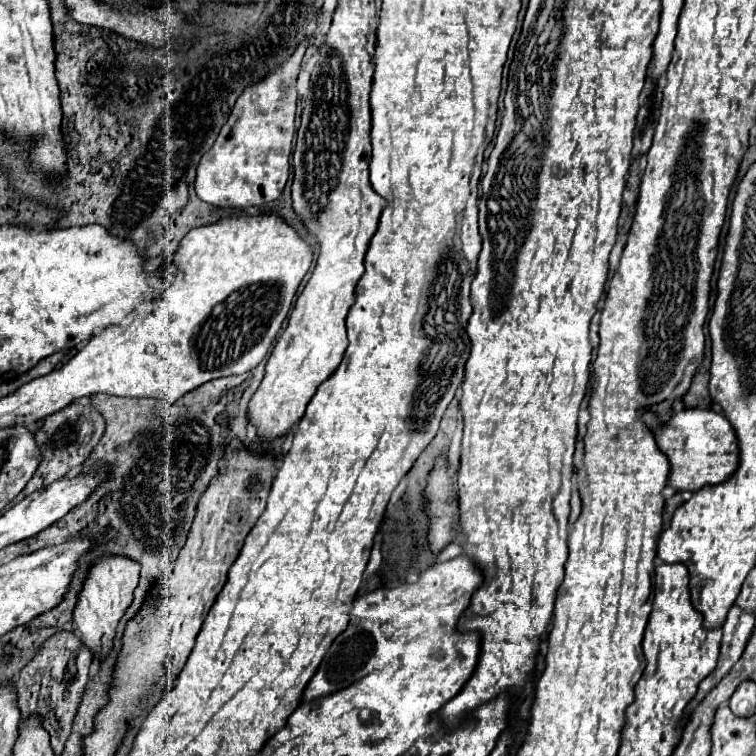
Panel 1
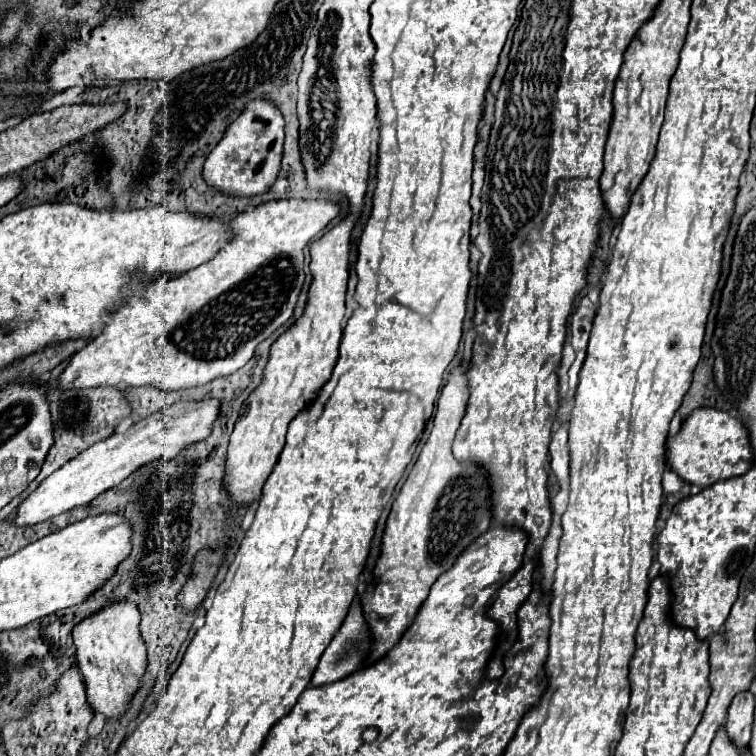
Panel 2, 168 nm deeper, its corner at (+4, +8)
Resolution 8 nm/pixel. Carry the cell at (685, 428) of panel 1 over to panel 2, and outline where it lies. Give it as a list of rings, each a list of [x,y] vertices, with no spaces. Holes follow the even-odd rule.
[[[696,409],[682,425],[678,435],[668,441],[668,465],[672,471],[676,471],[684,481],[698,485],[698,487],[710,487],[718,481],[740,477],[746,471],[750,471],[754,463],[754,453],[750,445],[750,433],[746,425],[724,411],[716,409]]]

